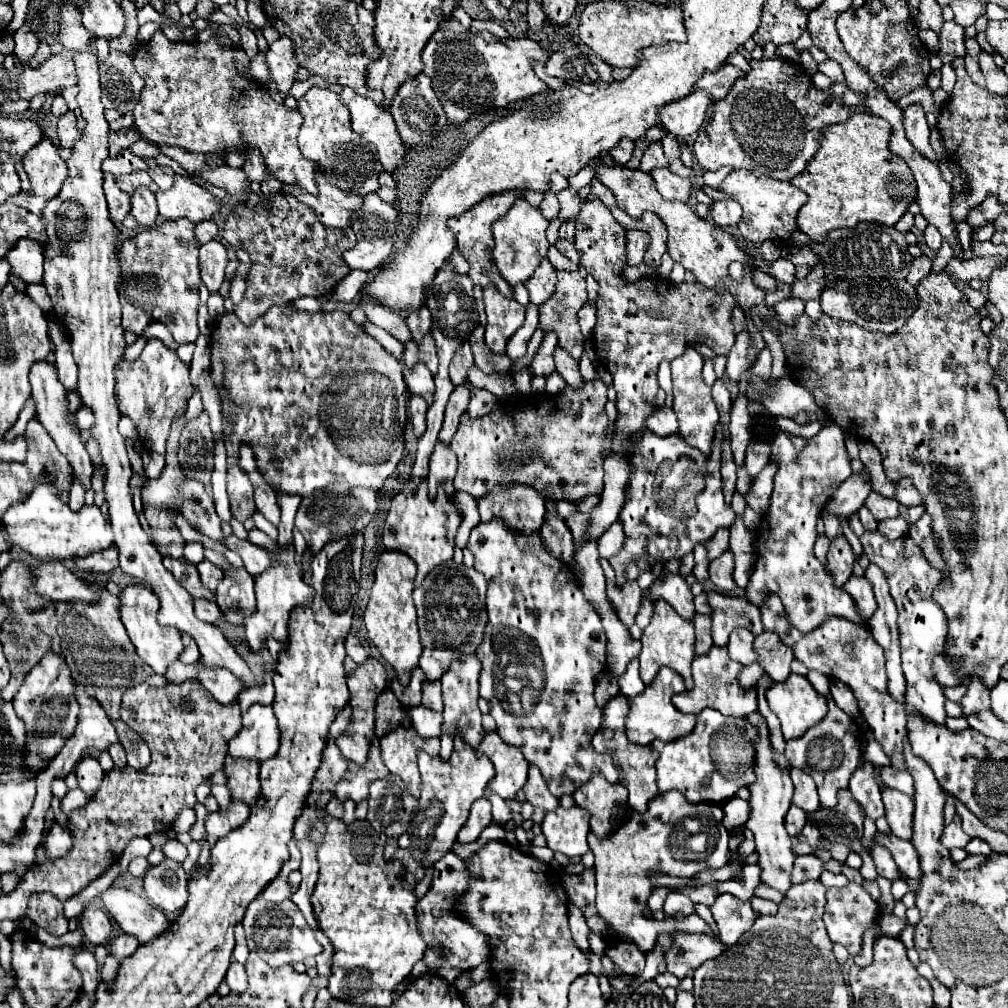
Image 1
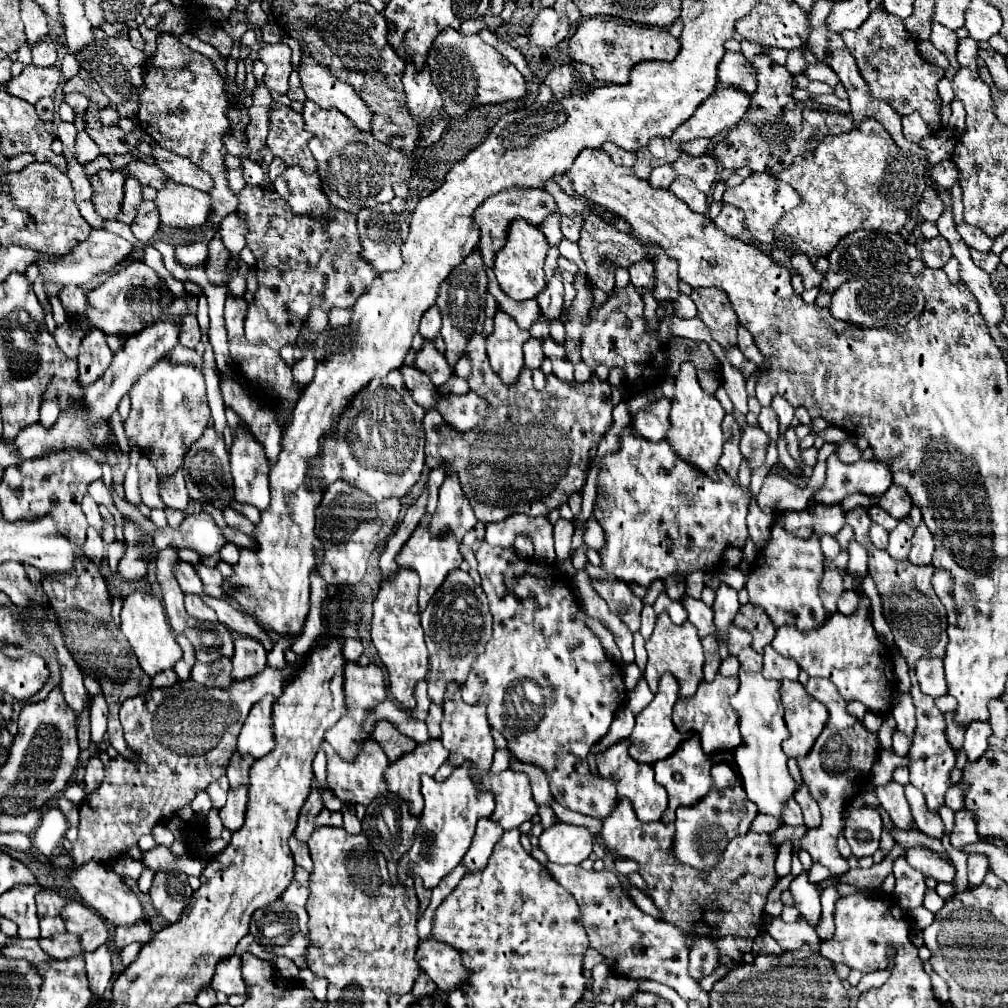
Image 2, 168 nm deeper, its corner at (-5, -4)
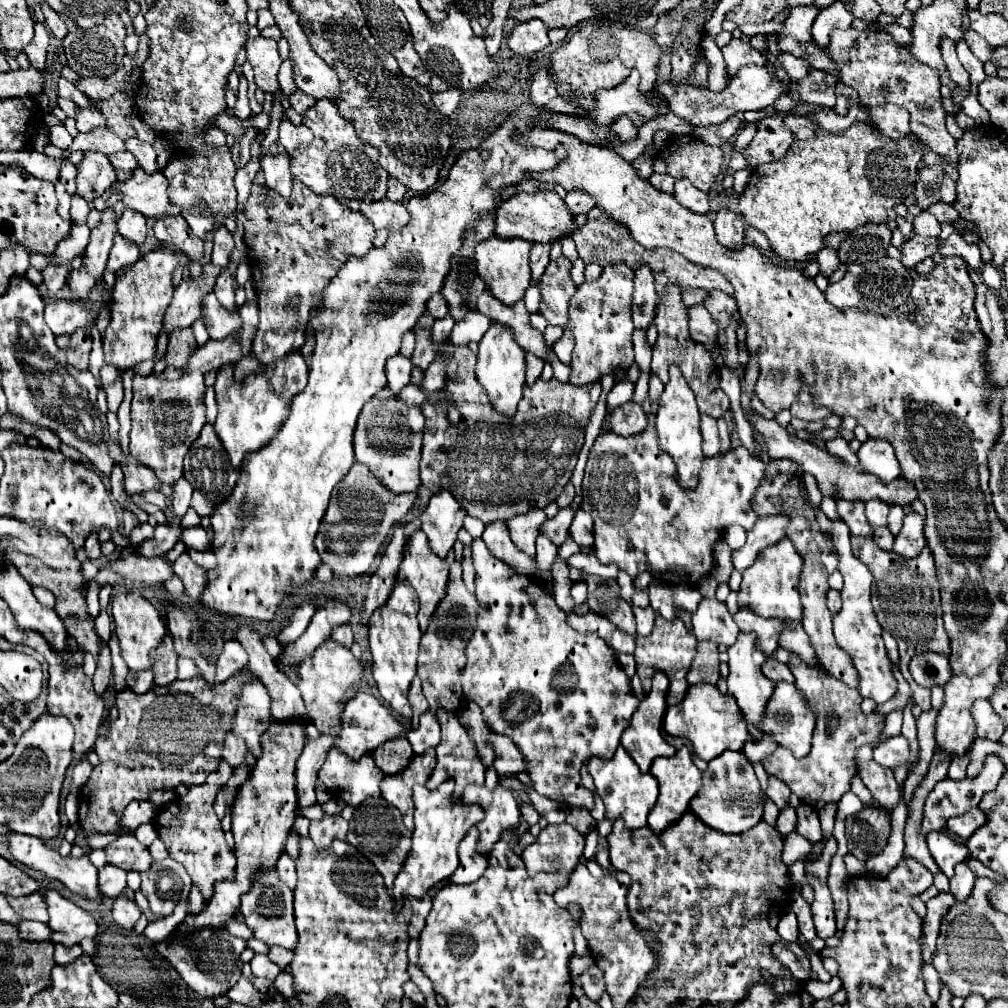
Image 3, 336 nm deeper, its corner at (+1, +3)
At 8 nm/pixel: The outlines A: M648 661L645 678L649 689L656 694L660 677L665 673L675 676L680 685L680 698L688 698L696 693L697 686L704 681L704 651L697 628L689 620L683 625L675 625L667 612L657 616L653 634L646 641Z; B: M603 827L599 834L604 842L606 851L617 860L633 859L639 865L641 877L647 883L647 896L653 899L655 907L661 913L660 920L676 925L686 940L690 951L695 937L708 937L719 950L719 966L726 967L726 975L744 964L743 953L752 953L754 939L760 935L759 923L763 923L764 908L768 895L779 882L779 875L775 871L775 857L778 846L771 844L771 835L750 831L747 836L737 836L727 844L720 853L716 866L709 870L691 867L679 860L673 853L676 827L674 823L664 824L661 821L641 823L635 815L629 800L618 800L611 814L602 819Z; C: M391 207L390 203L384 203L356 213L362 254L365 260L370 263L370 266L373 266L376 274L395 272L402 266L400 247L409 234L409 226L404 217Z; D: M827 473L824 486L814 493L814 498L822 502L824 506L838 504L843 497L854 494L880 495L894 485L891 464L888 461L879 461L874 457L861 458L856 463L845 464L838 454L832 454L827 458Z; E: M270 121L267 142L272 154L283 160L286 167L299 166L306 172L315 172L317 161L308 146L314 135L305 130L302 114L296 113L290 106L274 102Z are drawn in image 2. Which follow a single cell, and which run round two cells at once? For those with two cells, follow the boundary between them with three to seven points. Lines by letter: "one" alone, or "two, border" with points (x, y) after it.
A: one
B: one
C: one
D: one
E: one

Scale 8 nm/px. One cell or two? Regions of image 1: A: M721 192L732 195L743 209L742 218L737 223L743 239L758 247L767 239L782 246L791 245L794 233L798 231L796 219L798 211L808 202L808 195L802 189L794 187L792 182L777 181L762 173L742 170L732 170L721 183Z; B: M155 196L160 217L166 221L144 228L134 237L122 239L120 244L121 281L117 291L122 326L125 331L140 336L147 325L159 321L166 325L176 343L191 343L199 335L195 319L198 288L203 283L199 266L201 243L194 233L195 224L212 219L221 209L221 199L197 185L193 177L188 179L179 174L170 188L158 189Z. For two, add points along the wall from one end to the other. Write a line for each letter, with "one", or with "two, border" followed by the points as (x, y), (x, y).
A: one
B: two, border (166, 220), (184, 217), (194, 224)

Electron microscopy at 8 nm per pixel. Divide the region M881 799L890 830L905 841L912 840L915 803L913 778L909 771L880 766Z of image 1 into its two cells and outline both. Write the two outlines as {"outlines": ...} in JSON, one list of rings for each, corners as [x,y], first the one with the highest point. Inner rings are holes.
{"outlines":[[[[880,766],[879,777],[881,778],[881,785],[896,789],[906,796],[915,795],[913,778],[910,776],[909,771],[898,771],[891,766]]],[[[881,785],[881,799],[885,817],[894,836],[911,841],[915,810],[913,796],[906,796],[896,789]]]]}

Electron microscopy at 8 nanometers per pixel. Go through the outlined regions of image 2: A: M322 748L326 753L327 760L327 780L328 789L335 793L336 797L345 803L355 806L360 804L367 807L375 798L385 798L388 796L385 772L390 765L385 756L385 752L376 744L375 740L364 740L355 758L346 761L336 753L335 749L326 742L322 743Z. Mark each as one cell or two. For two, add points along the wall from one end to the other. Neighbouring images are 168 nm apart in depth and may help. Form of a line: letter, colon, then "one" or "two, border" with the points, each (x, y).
A: one

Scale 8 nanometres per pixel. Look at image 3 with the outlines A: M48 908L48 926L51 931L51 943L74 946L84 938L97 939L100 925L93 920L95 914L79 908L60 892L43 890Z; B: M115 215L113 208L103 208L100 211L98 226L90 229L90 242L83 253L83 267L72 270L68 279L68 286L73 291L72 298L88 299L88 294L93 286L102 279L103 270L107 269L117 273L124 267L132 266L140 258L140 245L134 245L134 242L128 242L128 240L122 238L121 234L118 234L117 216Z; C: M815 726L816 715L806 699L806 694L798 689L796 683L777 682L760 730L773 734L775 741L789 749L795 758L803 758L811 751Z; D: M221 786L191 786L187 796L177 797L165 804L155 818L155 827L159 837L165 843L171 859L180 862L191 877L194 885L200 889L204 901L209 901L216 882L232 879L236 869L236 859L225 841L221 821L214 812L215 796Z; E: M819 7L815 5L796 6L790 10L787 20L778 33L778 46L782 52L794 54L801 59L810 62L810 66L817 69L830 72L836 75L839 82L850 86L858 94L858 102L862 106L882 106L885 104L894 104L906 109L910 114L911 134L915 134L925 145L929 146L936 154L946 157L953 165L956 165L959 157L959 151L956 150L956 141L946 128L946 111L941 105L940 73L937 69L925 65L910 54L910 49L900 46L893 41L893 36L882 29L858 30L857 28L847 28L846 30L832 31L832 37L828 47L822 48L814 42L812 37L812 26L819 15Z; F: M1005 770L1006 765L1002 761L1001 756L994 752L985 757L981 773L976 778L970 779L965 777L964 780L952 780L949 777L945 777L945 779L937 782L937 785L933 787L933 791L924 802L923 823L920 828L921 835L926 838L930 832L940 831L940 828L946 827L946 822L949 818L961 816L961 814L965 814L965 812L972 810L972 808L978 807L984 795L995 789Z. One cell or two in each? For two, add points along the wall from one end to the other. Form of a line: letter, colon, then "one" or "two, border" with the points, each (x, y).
A: one
B: two, border (117, 233), (113, 236), (113, 243), (108, 251), (104, 266), (106, 268)
C: one
D: one
E: two, border (828, 46), (829, 53), (837, 62), (840, 72), (839, 77)
F: one

